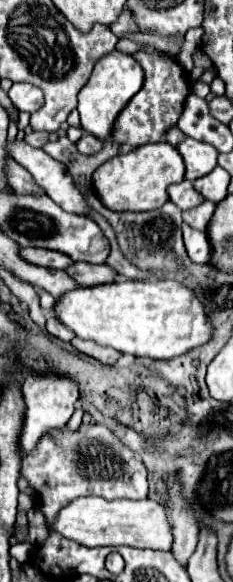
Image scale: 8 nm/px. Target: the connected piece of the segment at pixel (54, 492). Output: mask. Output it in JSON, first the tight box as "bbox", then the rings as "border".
{"bbox":[24,425,148,521],"border":[[[82,425],[74,433],[60,429],[44,435],[36,449],[24,457],[24,477],[38,491],[42,503],[40,511],[50,521],[74,497],[100,495],[105,499],[146,499],[148,495],[144,465],[102,425]]]}

